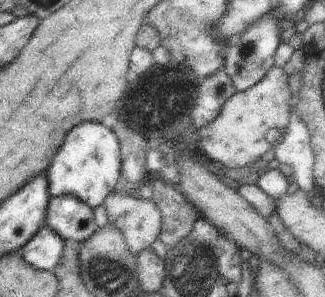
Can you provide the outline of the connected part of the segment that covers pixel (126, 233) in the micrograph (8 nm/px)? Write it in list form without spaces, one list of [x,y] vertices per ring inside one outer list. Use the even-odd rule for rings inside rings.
[[[113,191],[102,204],[107,211],[108,222],[118,228],[125,239],[126,245],[134,255],[142,250],[151,247],[151,244],[158,239],[162,227],[162,212],[152,200],[139,198],[136,194],[123,194]]]

